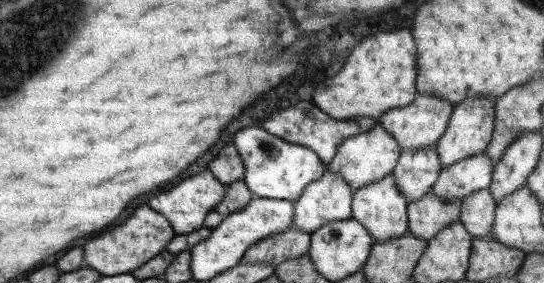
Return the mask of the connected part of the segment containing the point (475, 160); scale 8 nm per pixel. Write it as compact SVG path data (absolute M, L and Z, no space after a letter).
M483 151L479 155L461 159L445 169L441 168L430 191L445 201L451 198L463 201L465 196L488 188L492 171L489 157Z

